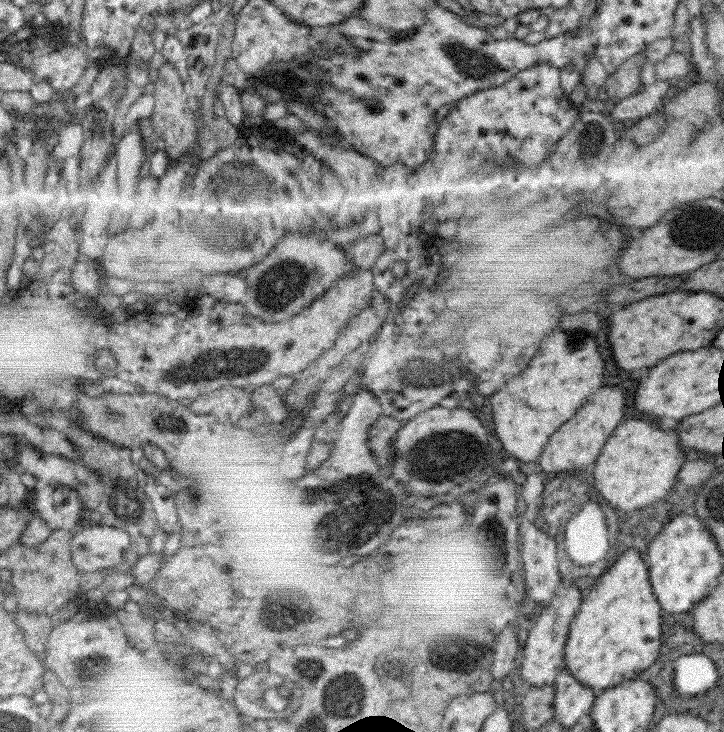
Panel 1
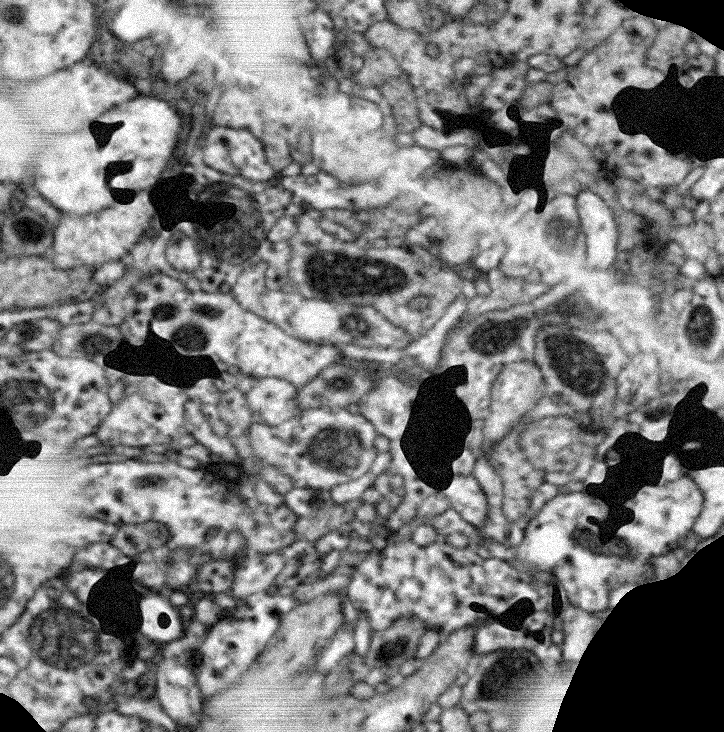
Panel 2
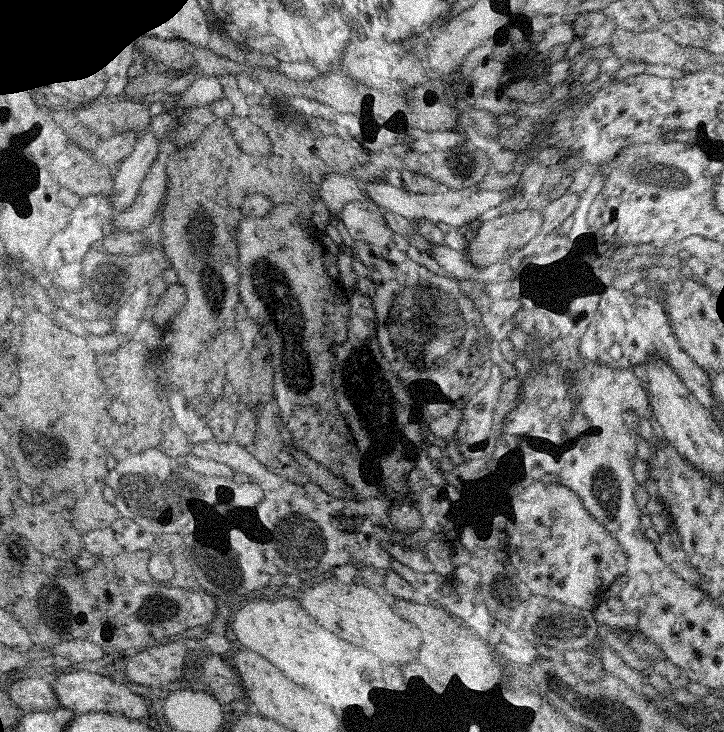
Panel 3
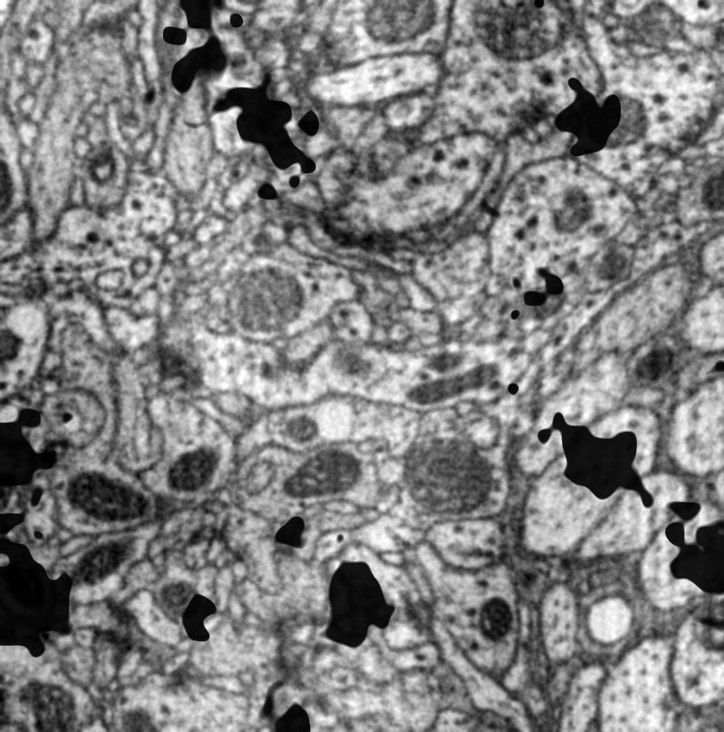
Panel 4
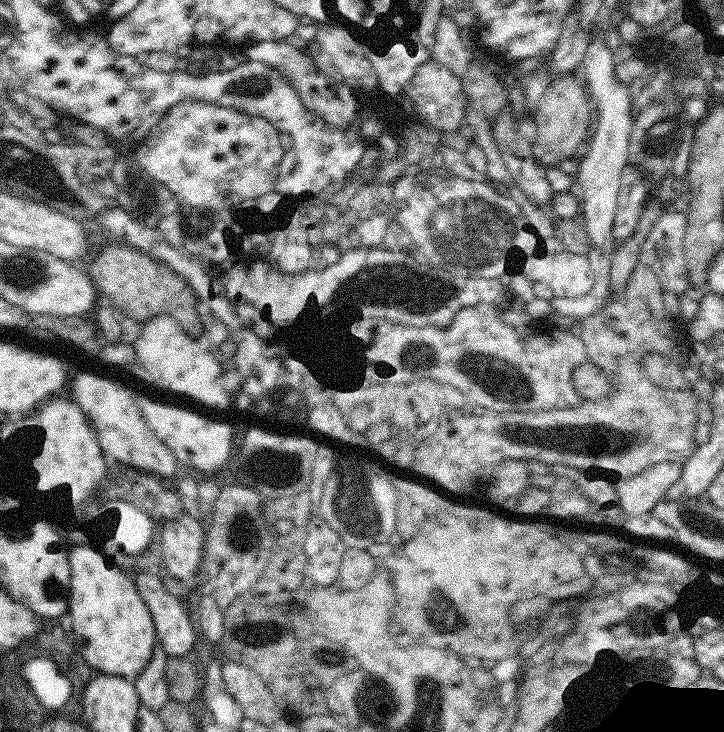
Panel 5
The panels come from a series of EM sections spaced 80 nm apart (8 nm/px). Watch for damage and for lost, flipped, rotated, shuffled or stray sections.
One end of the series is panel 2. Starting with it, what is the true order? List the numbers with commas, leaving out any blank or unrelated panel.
2, 4, 5, 3, 1

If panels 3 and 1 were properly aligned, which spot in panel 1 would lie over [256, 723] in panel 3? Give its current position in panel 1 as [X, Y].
[605, 463]

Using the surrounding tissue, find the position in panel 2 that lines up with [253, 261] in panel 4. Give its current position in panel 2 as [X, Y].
[327, 488]

